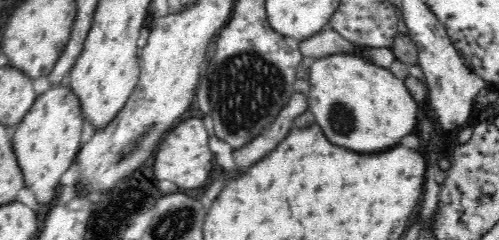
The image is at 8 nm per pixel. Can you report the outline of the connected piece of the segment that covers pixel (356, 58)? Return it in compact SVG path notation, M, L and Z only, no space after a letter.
M332 52L320 58L310 59L306 78L310 85L307 96L309 109L332 144L366 154L382 152L386 148L396 146L406 134L411 134L416 128L417 101L408 92L404 81L398 79L390 69L377 65L373 60L362 57L357 52Z

